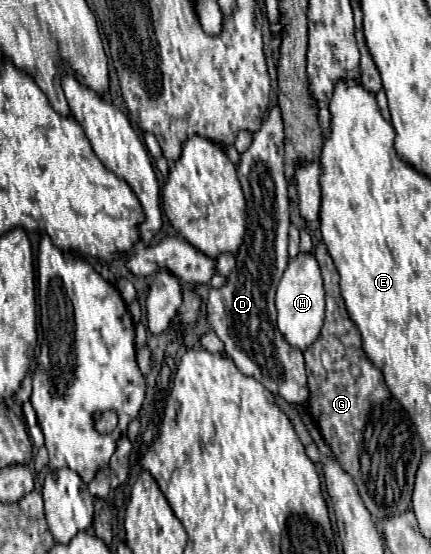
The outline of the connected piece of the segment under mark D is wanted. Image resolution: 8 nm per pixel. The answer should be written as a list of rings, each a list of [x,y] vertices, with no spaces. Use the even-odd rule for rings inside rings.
[[[279,104],[269,110],[269,118],[263,122],[261,130],[255,132],[253,144],[245,154],[239,154],[235,146],[227,148],[227,156],[233,164],[239,164],[241,158],[239,178],[247,200],[247,234],[237,254],[237,268],[227,278],[223,288],[209,292],[207,316],[211,328],[225,344],[225,352],[243,374],[255,378],[273,394],[283,396],[287,402],[295,404],[297,410],[305,410],[309,386],[303,352],[287,344],[275,322],[275,290],[289,262],[289,198],[283,154],[283,118]]]

